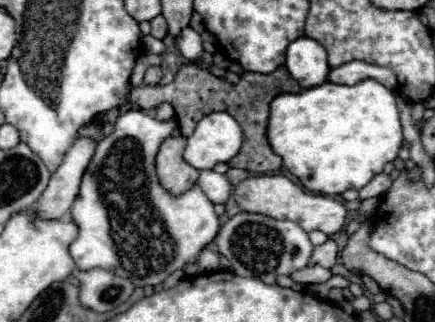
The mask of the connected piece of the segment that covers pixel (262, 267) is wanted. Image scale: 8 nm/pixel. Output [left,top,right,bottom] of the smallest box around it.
[216,212,314,284]

